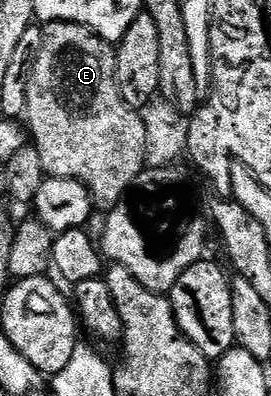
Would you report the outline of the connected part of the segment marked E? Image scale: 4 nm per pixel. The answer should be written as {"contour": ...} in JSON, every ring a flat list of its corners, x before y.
{"contour":[[51,22,41,28,41,49,27,86,27,106,25,107,23,120,27,125,27,132,31,137,32,147,39,150,39,162,43,162,43,170,46,177,75,178,79,182,83,182,83,186,87,186,87,190,92,194,94,201,102,209,108,210,116,206,120,202,121,197,134,187,133,179,141,171,146,171,147,130,144,128,142,113,136,108,128,108,121,100,121,91,117,85,117,54,114,45,98,38,89,28,84,28,71,22]]}

